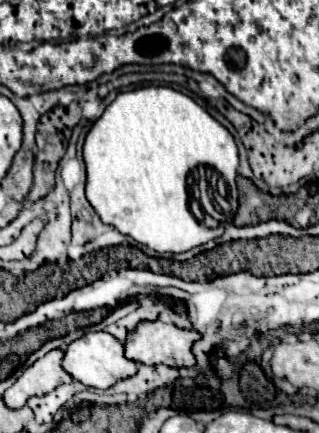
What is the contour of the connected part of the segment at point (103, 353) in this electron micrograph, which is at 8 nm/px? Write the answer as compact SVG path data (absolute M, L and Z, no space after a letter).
M88 332L82 338L74 340L64 354L62 366L74 380L82 382L88 388L98 388L98 390L106 390L114 386L118 380L136 374L136 364L124 356L124 346L108 332Z

